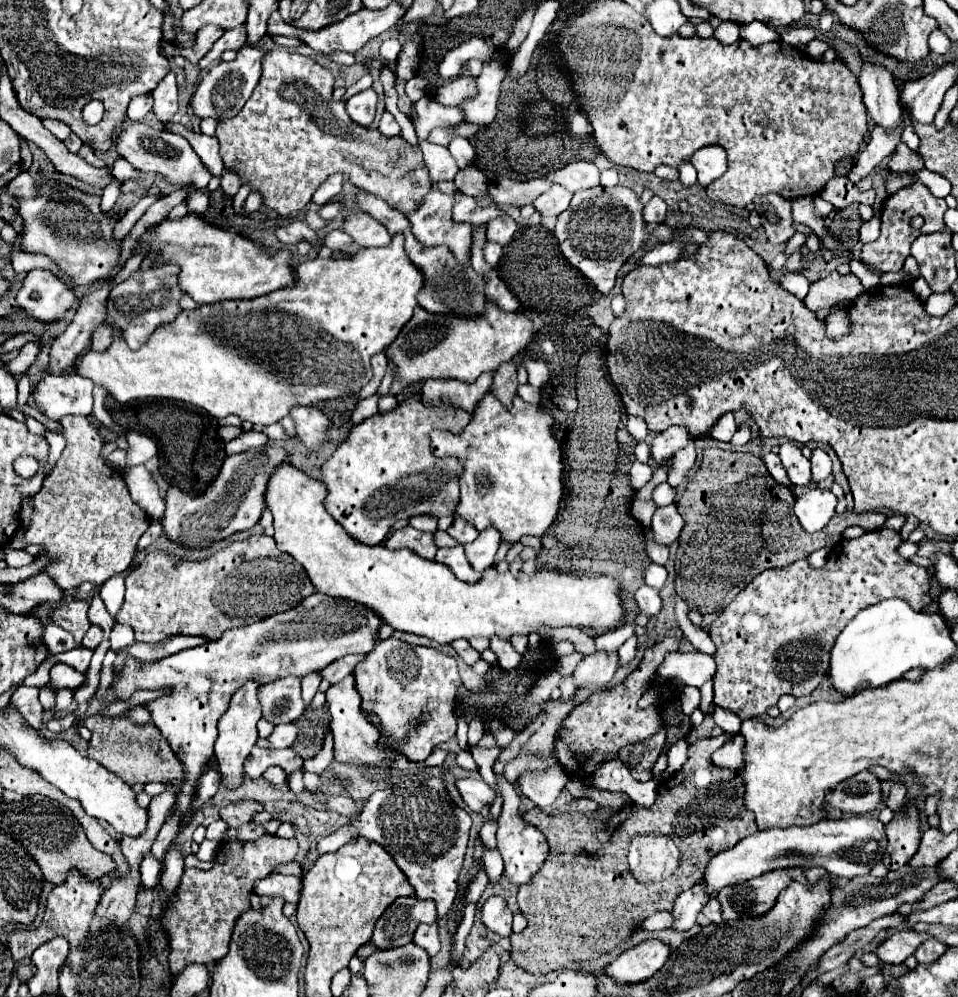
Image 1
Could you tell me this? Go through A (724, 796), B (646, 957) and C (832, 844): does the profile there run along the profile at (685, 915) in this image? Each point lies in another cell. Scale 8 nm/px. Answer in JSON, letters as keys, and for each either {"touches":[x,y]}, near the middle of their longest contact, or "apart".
{"A":{"touches":[681,893]},"B":"apart","C":{"touches":[703,891]}}

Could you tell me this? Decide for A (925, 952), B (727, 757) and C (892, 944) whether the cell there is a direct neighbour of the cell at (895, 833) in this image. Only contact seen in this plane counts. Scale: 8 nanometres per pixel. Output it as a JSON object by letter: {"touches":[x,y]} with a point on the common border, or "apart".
{"A":"apart","B":"apart","C":"apart"}

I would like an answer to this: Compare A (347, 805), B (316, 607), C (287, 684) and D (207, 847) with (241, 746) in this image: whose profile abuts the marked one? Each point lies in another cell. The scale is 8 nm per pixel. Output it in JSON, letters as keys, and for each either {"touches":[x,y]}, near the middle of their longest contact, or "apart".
{"A":"apart","B":{"touches":[226,710]},"C":{"touches":[259,702]},"D":"apart"}

